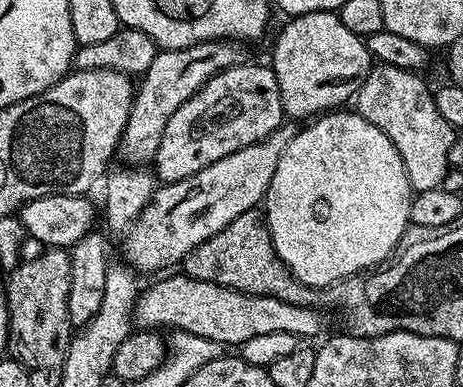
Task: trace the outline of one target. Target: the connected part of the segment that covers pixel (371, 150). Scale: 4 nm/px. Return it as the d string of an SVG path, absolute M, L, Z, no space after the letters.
M326 112L316 120L310 121L306 125L310 125L306 130L304 128L298 129L295 140L291 140L291 144L287 144L287 148L279 156L275 176L271 176L271 184L267 188L263 203L265 225L269 227L269 235L275 244L275 252L279 256L279 260L283 260L283 264L303 284L318 288L331 286L335 282L340 282L342 278L350 278L353 274L368 271L370 268L384 263L397 247L397 241L403 236L403 232L408 230L411 225L409 209L413 203L415 191L409 185L407 168L403 164L395 144L391 144L391 140L387 140L387 136L383 136L383 132L379 132L379 128L375 128L375 124L363 120L361 114L356 112L341 113L345 112Z

